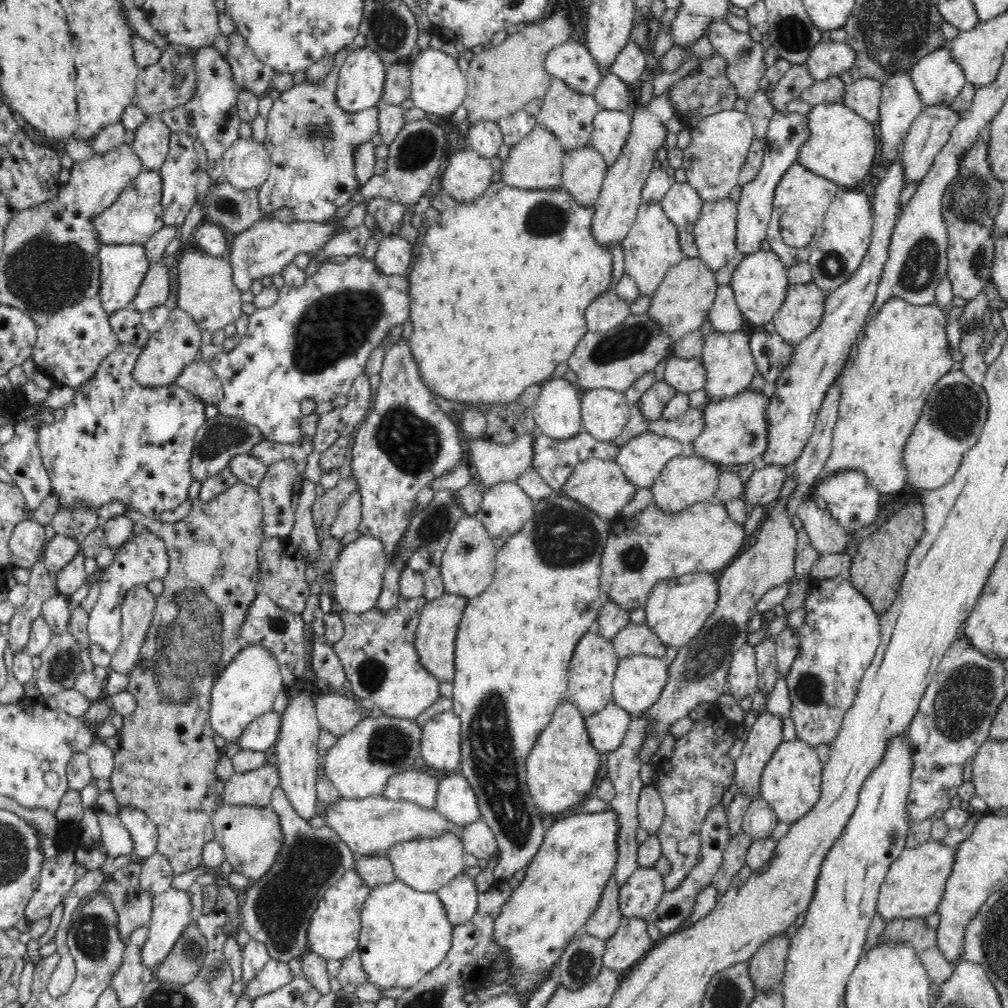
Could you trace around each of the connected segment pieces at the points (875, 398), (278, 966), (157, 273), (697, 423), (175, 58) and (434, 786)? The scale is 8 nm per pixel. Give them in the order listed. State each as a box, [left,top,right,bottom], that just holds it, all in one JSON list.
[[822,298,954,494],[243,958,294,1001],[132,264,169,313],[648,396,712,443],[132,48,196,116],[382,770,440,810]]

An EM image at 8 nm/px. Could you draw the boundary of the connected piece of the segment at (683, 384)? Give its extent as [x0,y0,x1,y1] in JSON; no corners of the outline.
[663,357,706,395]

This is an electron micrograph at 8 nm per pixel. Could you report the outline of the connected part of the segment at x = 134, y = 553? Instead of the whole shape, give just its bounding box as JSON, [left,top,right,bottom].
[87,530,169,654]

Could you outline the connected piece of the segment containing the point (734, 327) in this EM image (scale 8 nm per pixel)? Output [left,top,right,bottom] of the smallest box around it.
[707,284,744,335]

